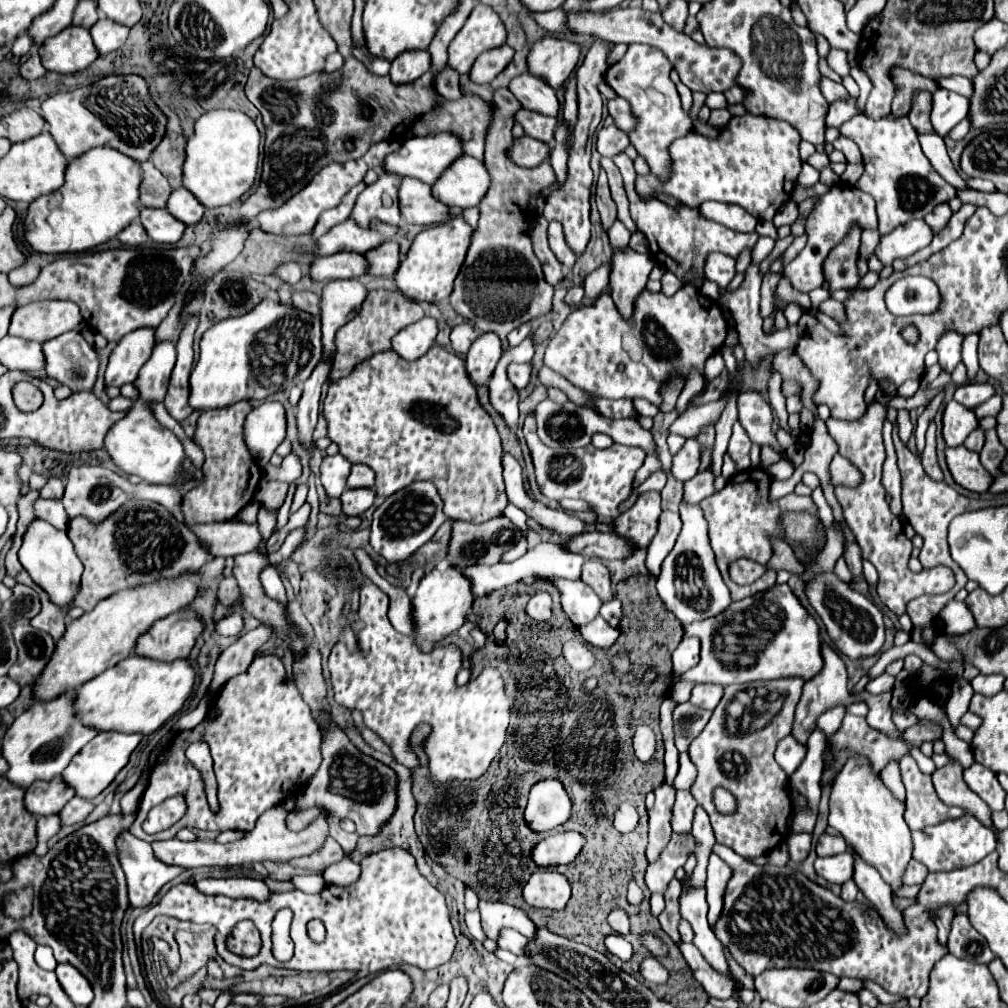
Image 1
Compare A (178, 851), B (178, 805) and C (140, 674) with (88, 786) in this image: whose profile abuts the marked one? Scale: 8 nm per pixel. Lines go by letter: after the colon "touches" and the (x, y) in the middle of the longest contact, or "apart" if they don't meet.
A: apart
B: apart
C: touches (121, 731)

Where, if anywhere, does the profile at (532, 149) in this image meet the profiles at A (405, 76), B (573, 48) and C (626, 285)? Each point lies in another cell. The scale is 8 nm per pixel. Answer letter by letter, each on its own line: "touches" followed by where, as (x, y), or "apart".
A: apart
B: apart
C: apart

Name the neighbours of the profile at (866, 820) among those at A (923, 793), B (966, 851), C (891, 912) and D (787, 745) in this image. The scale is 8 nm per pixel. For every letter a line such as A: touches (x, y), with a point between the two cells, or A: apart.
A: touches (904, 817)
B: touches (911, 844)
C: touches (873, 866)
D: apart

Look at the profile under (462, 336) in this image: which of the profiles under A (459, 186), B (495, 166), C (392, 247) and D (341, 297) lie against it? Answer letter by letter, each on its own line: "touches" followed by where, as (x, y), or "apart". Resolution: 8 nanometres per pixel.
A: apart
B: touches (474, 325)
C: apart
D: apart

